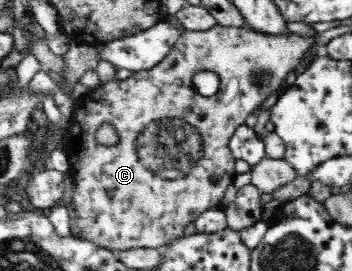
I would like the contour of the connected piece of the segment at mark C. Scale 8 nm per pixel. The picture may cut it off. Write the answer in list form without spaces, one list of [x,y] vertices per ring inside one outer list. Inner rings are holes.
[[[216,24],[206,31],[185,30],[174,49],[158,65],[155,65],[151,69],[134,72],[134,76],[129,79],[107,83],[107,85],[99,87],[95,93],[88,93],[79,98],[75,103],[72,113],[72,127],[70,128],[69,135],[70,143],[66,149],[70,162],[70,171],[73,173],[76,183],[76,189],[72,197],[78,210],[78,219],[71,220],[71,231],[76,229],[81,230],[84,233],[83,238],[95,242],[101,248],[107,248],[117,253],[126,249],[160,248],[171,245],[174,241],[184,237],[183,229],[185,229],[189,223],[193,222],[196,225],[197,234],[212,234],[227,228],[226,211],[229,207],[225,205],[223,198],[225,197],[227,188],[231,185],[236,175],[236,160],[228,146],[230,137],[237,127],[245,124],[245,119],[247,119],[253,111],[257,111],[259,107],[267,107],[268,104],[276,100],[277,97],[286,90],[290,80],[295,75],[293,71],[299,68],[299,65],[302,65],[303,68],[303,61],[307,59],[309,51],[311,51],[313,47],[317,47],[317,36],[319,36],[319,33],[318,35],[311,35],[311,37],[309,37],[309,35],[291,33],[290,31],[285,31],[281,34],[269,34],[248,27],[222,27],[219,24]],[[203,69],[216,71],[219,76],[221,76],[221,80],[223,80],[221,91],[219,91],[215,97],[202,97],[192,88],[193,73],[197,73],[197,71]],[[105,122],[114,125],[120,135],[120,142],[114,146],[102,146],[94,138],[96,129]]]

